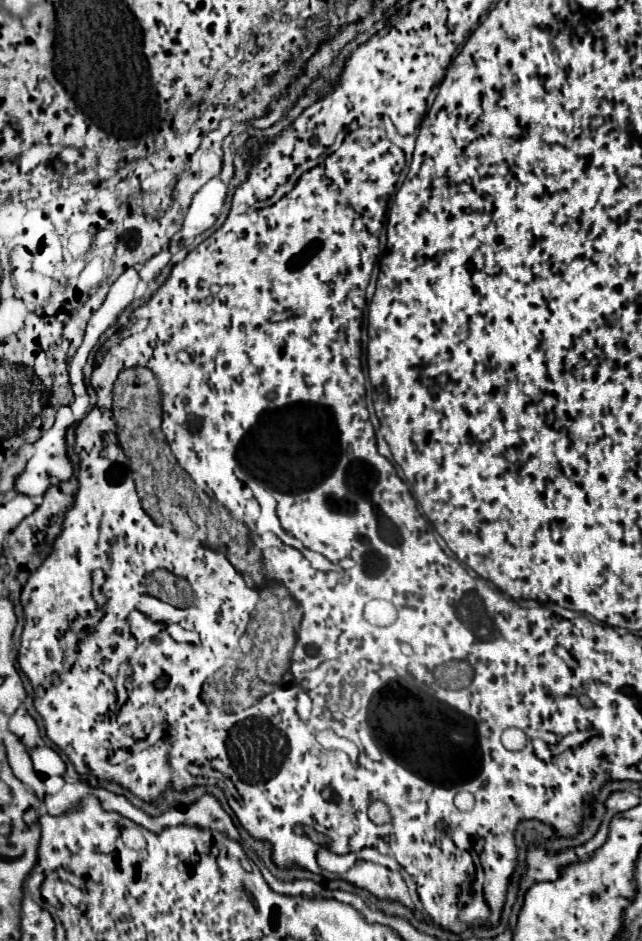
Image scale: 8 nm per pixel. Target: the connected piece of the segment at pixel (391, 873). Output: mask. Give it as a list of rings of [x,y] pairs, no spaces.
[[[358,860],[351,870],[345,872],[343,878],[359,888],[369,890],[377,898],[399,900],[405,904],[405,880],[401,872],[370,861]]]

